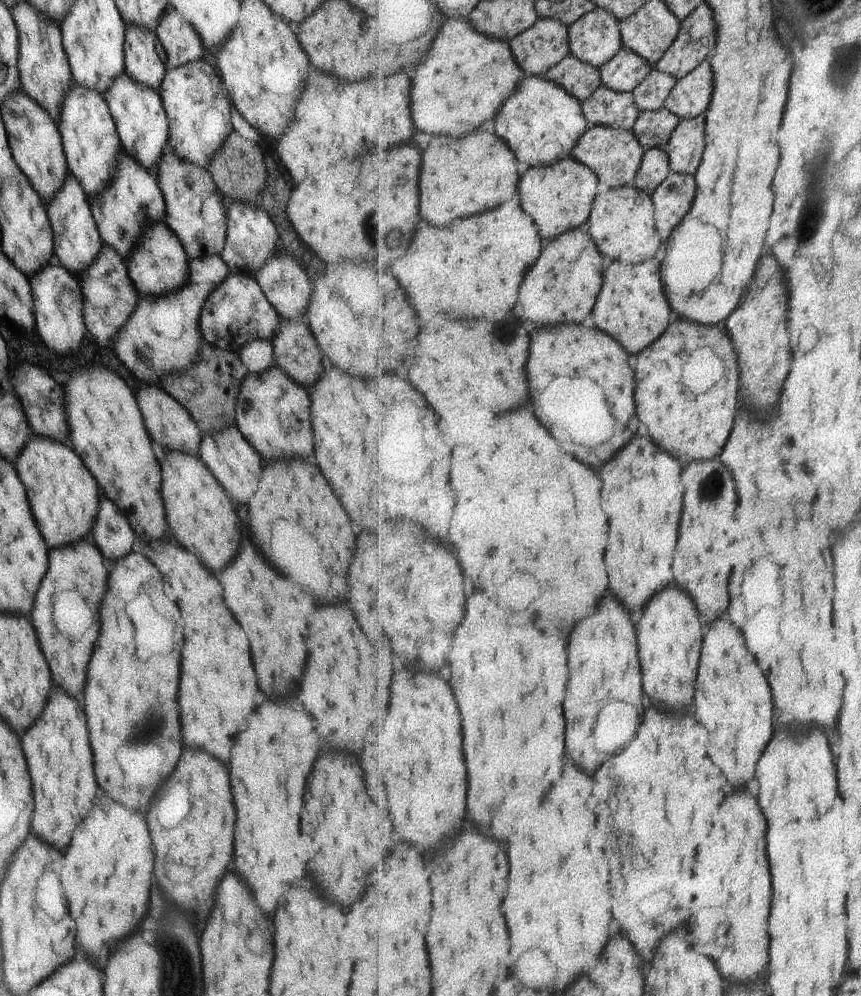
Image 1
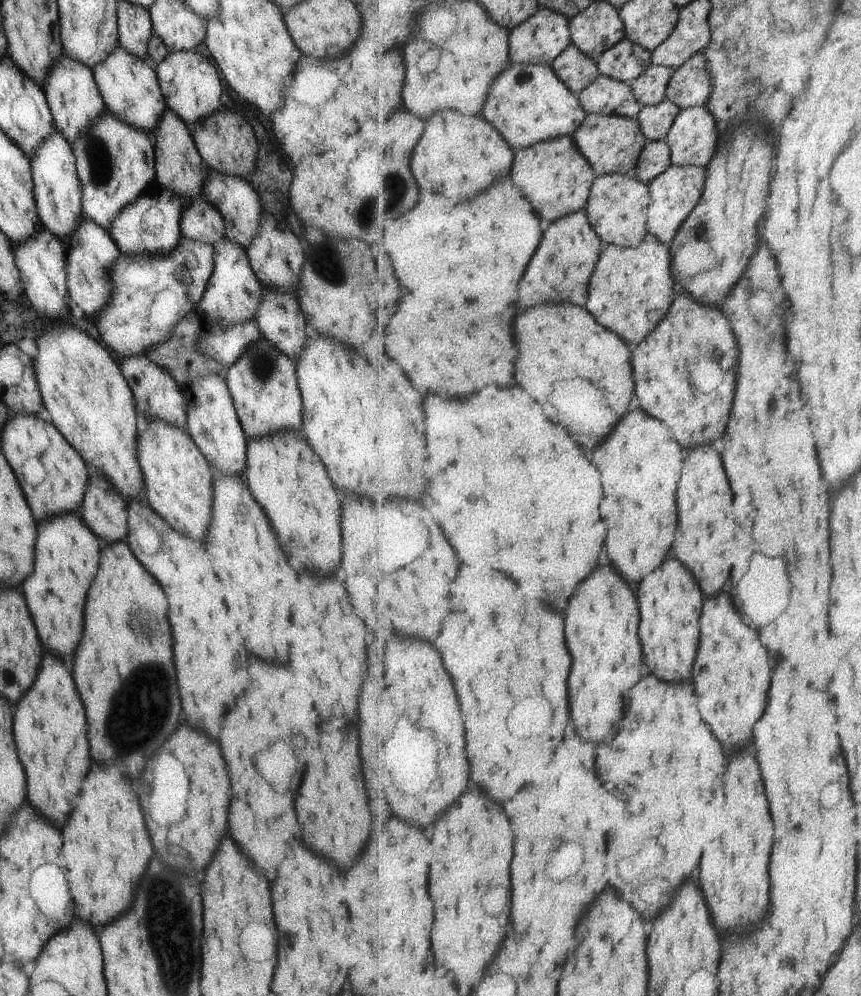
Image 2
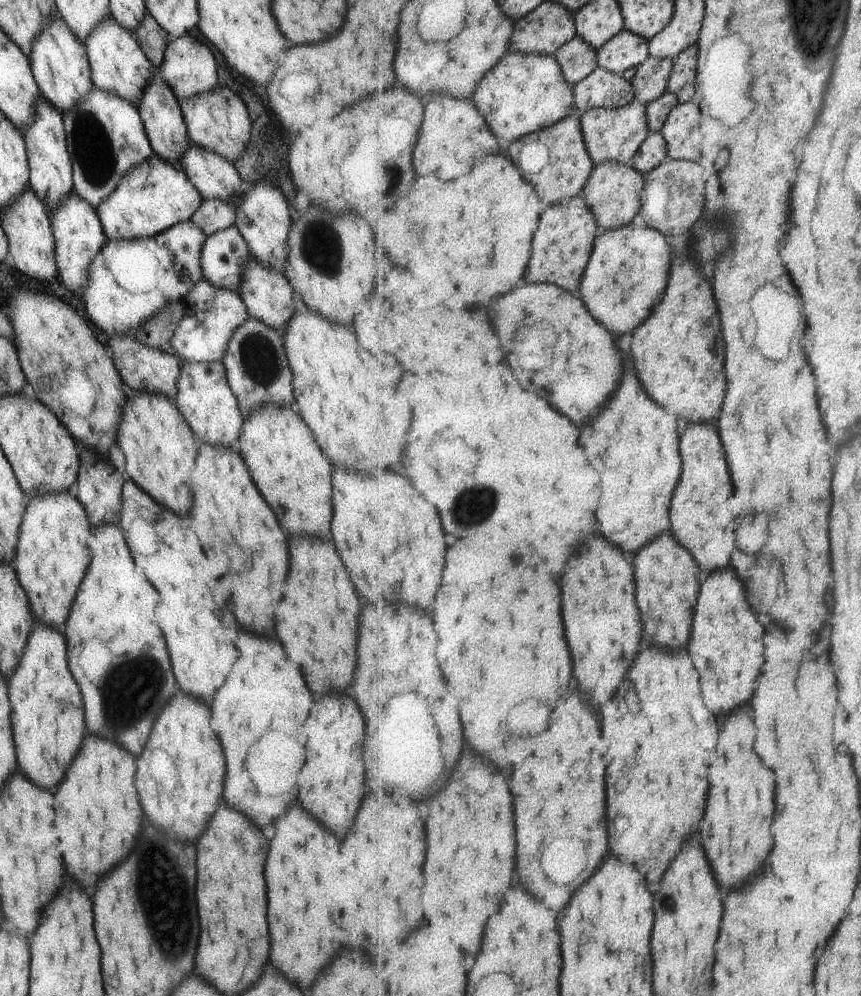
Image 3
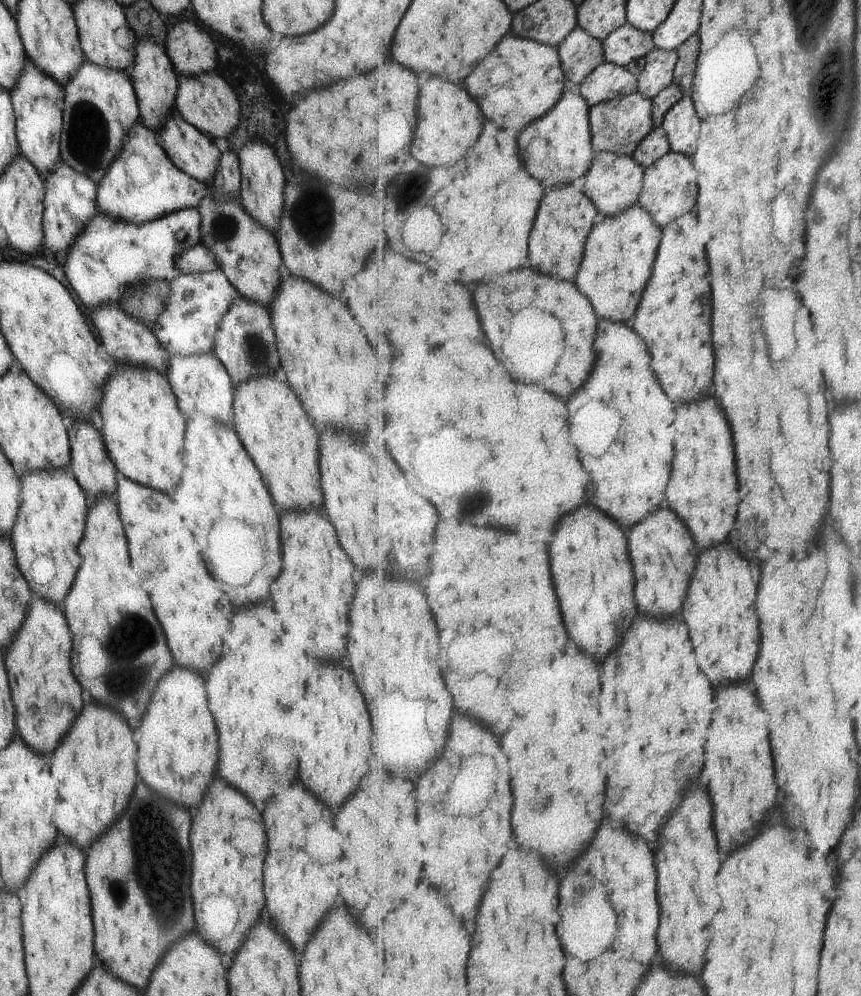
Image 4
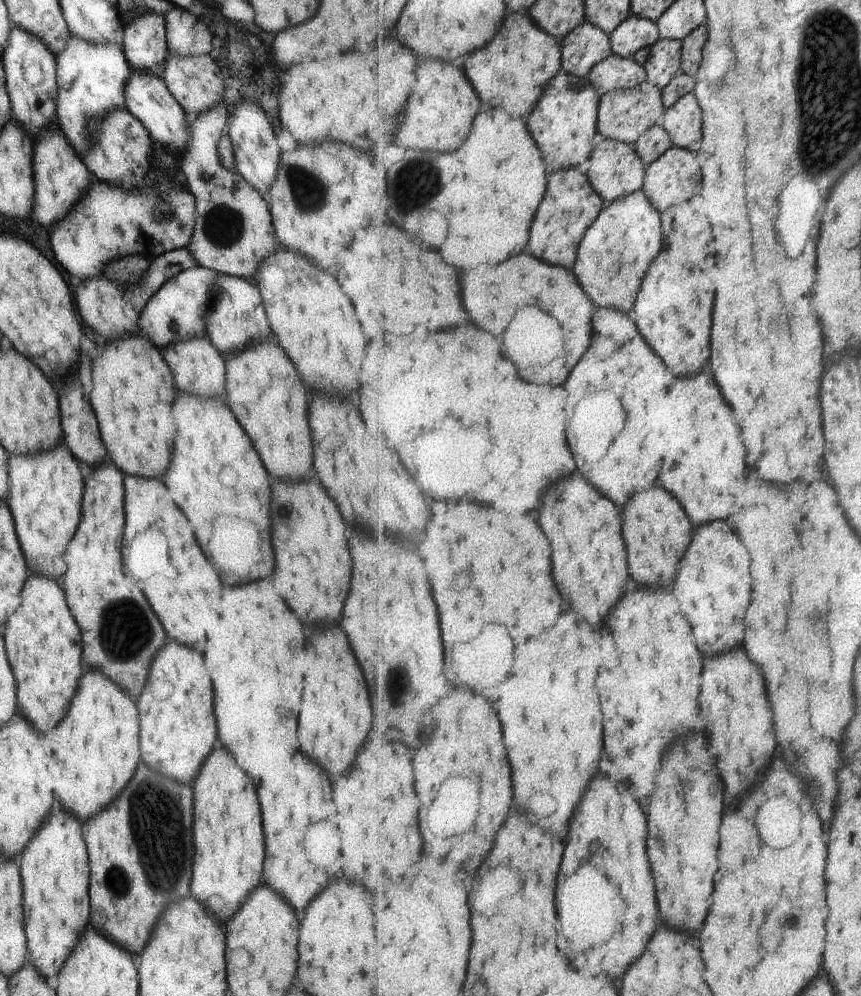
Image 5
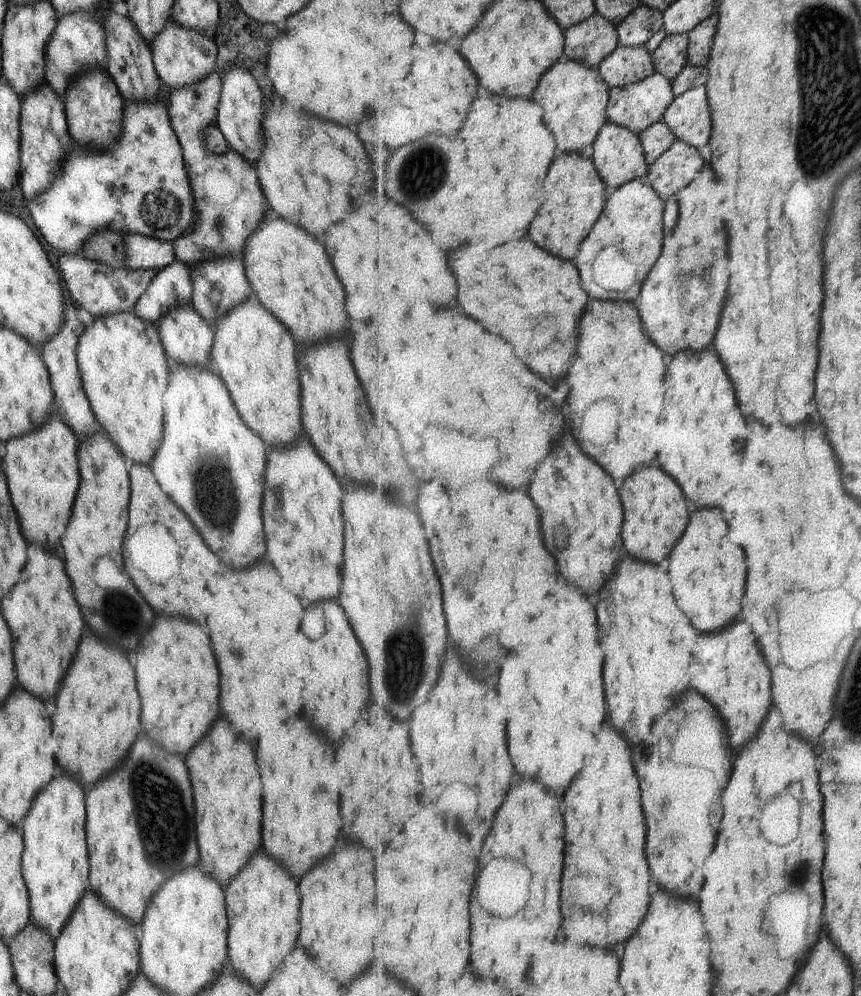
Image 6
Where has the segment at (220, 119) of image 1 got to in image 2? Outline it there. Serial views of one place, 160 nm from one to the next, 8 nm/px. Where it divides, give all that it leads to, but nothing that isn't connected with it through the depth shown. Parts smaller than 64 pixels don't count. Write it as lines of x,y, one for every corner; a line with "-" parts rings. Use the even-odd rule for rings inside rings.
194,50
168,52
154,69
167,110
173,111
187,126
203,120
221,106
219,96
223,90
218,69
205,56

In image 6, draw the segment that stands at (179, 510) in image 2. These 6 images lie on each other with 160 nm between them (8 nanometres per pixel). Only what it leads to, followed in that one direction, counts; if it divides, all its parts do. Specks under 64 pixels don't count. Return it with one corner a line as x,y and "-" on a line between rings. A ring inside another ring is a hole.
132,310
93,316
91,324
83,326
81,334
77,336
75,360
81,386
96,423
102,427
109,439
113,440
128,463
137,462
149,466
153,452
161,444
162,397
167,389
167,357
163,351
156,324
141,321
141,318
132,314

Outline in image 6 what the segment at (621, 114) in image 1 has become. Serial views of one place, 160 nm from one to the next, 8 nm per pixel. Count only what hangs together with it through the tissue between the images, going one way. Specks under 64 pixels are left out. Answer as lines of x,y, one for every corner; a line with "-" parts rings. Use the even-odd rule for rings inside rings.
620,46
598,68
611,89
642,82
657,73
653,54
645,46

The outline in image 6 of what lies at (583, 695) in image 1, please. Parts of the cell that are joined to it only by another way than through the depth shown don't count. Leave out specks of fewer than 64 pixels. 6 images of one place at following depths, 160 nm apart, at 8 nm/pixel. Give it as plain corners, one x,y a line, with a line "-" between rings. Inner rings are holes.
571,434
545,458
539,470
533,474
529,494
543,512
545,544
553,556
557,556
561,576
575,582
587,596
599,594
613,572
619,568
625,552
621,528
623,506
611,476
589,456
585,456
-
559,482
559,488
557,488
-
567,528
569,536
563,536

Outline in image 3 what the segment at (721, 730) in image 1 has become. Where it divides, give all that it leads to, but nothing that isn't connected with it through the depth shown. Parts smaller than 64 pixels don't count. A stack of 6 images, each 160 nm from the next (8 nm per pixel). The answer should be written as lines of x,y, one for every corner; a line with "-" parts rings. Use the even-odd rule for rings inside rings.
715,572
703,584
699,604
693,618
693,640
689,654
703,676
705,704
713,708
715,716
729,716
729,712
751,702
761,668
765,664
765,628
747,604
745,588
735,572

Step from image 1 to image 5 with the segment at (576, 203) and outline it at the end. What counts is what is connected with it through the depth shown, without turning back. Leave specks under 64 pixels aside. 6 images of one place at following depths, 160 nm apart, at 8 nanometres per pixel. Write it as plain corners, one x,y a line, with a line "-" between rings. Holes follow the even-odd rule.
564,69
545,88
540,104
537,104
528,118
529,132
533,132
533,138
537,140
537,144
541,144
541,152
545,152
545,164
549,164
549,174
561,168
575,168
591,159
595,143
600,139
598,133
600,102
601,96
596,85
589,78
572,76

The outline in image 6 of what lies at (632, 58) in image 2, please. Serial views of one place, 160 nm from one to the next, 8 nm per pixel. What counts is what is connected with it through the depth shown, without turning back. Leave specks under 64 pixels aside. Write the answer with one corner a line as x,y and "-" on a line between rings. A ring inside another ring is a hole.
644,3
617,24
620,46
644,46
659,30
664,30
664,12

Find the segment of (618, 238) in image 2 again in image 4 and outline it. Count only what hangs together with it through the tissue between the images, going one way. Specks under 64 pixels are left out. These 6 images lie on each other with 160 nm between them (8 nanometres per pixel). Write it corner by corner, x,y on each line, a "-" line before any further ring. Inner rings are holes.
603,151
597,154
584,178
584,193
596,204
598,212
613,216
638,203
641,191
644,190
644,174
645,168
632,155

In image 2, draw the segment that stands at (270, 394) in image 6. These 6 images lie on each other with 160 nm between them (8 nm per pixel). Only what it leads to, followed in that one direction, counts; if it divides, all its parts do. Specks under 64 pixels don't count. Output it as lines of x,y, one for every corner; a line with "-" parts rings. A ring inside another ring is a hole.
292,429
247,439
242,478
244,484
265,512
277,540
289,552
293,568
331,574
341,560
341,496
325,474
317,454
307,446
301,432

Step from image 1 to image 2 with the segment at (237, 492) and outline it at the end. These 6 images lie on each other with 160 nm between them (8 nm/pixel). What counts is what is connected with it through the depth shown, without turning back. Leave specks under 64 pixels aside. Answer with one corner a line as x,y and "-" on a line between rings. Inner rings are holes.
209,373
204,377
199,377
189,385
183,385
180,391
186,400
186,432
210,464
212,472
223,473
232,477
242,476
241,472
244,469
246,444
248,442
236,415
228,388
221,376

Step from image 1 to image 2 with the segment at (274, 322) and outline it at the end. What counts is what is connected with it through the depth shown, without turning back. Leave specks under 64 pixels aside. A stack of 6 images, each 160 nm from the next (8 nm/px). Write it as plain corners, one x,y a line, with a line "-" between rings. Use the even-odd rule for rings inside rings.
225,238
214,242
212,247
213,270
195,310
206,319
209,325
215,325
218,322
223,329
253,320
258,303
262,301
264,294
262,286
249,266
245,249

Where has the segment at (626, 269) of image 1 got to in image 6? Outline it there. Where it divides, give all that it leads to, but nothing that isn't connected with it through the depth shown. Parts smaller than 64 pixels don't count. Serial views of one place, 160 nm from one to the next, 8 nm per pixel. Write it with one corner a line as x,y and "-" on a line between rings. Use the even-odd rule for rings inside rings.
643,176
641,179
621,186
608,199
603,216
597,220
593,232
585,238
575,259
577,270
581,272
581,280
585,284
585,290
589,292
589,296
599,298
599,300
627,300
627,302
635,302
639,298
641,284
647,278
647,274
651,272
651,268
655,266
655,262
659,260
661,250
663,250
663,210
665,210
665,204
659,198
659,194
653,188
653,184
649,184
649,178
-
599,242
603,248
615,246
625,256
629,256
631,262
639,264
639,282
631,290
627,290
625,294
607,292
605,288
599,288
599,284
595,282
593,266
597,260
597,250
599,250
597,244

